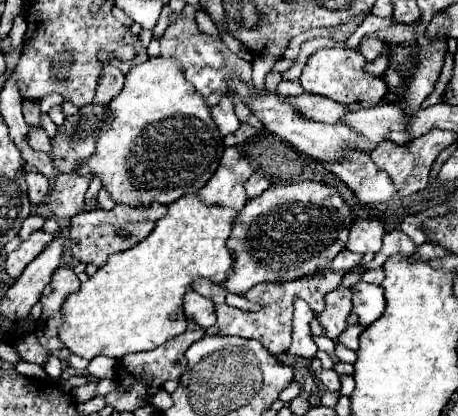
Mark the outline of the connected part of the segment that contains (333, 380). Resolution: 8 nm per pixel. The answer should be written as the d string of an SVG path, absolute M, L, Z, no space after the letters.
M318 358L312 360L312 368L314 368L316 376L318 376L320 382L326 386L328 392L338 392L338 390L340 390L340 376L338 376L334 370L326 370L326 368L322 368Z

